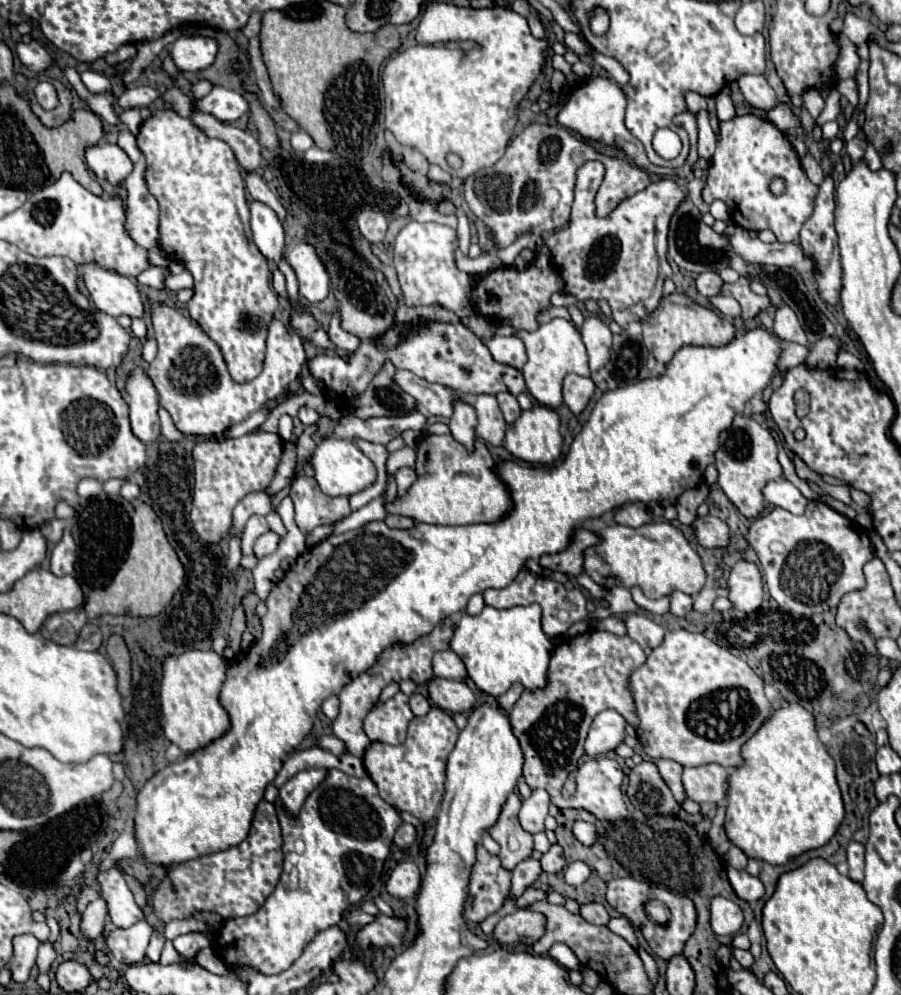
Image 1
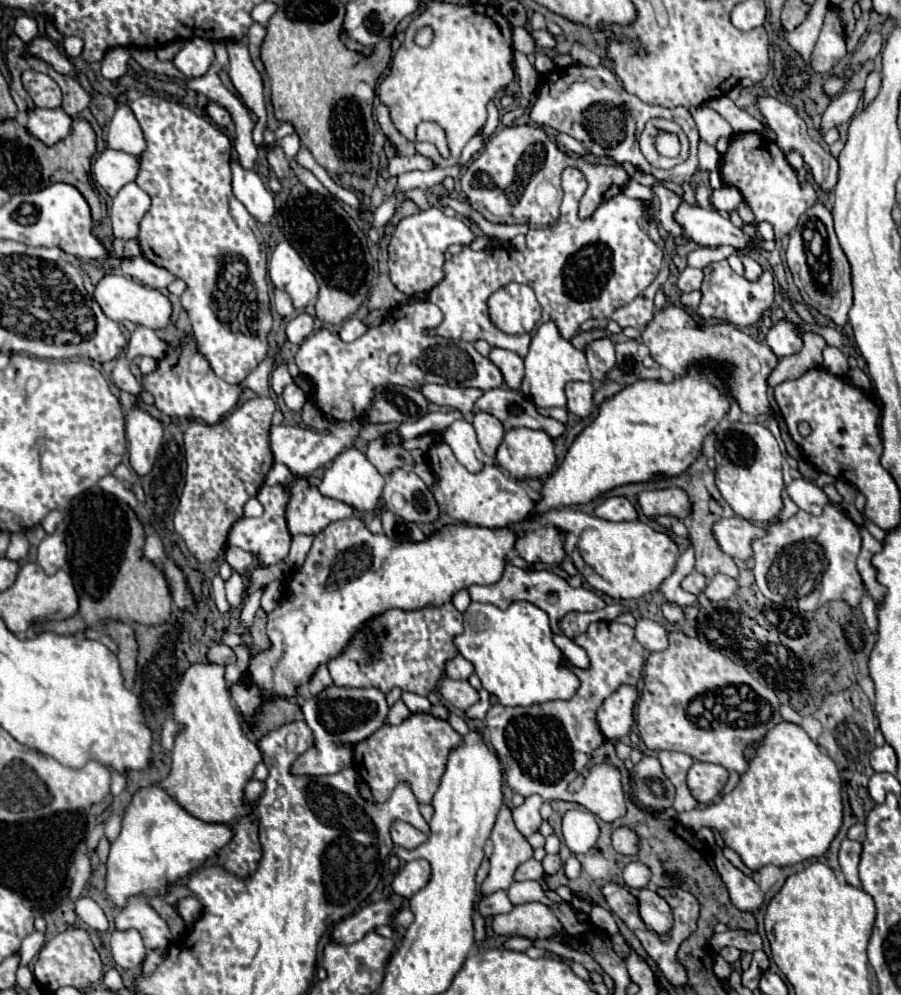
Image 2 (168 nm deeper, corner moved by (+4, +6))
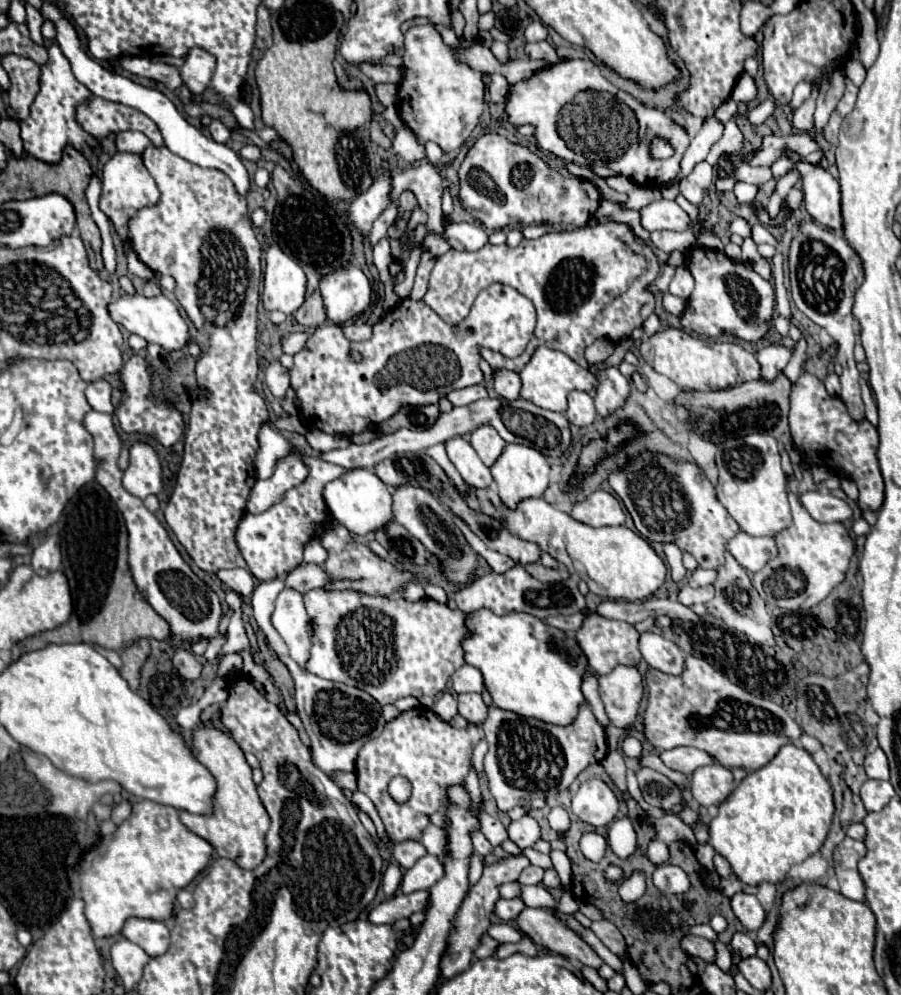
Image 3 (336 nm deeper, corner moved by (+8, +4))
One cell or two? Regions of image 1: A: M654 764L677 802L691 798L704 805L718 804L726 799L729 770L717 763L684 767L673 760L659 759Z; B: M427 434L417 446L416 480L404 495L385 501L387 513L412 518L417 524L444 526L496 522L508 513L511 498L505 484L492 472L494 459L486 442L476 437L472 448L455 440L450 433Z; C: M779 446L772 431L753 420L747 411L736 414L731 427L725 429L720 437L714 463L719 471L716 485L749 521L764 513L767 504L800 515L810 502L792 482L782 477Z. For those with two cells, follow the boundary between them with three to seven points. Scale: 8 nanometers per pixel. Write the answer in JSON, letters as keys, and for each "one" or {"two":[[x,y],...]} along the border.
{"A":{"two":[[684,767],[681,770],[681,782],[686,797]]},"B":"one","C":{"two":[[781,477],[779,476],[769,481],[761,489],[762,496],[767,503]]}}

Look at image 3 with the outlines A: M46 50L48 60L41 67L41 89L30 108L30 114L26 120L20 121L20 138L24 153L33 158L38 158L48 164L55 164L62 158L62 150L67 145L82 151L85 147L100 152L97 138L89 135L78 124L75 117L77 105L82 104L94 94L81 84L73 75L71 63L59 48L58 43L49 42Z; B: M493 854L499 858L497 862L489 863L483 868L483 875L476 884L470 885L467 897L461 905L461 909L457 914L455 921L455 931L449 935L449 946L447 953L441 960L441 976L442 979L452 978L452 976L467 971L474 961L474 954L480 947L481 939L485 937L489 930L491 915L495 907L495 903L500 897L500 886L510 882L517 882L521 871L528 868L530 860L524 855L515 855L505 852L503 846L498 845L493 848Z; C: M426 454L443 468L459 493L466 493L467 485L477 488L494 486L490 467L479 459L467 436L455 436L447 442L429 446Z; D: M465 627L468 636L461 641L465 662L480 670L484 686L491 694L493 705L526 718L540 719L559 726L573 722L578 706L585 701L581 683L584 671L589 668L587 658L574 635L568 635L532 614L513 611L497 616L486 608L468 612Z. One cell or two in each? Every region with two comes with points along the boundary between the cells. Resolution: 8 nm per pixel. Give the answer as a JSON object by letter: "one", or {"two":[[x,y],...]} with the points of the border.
{"A":"one","B":"one","C":{"two":[[444,443],[446,456],[466,485]]},"D":"one"}

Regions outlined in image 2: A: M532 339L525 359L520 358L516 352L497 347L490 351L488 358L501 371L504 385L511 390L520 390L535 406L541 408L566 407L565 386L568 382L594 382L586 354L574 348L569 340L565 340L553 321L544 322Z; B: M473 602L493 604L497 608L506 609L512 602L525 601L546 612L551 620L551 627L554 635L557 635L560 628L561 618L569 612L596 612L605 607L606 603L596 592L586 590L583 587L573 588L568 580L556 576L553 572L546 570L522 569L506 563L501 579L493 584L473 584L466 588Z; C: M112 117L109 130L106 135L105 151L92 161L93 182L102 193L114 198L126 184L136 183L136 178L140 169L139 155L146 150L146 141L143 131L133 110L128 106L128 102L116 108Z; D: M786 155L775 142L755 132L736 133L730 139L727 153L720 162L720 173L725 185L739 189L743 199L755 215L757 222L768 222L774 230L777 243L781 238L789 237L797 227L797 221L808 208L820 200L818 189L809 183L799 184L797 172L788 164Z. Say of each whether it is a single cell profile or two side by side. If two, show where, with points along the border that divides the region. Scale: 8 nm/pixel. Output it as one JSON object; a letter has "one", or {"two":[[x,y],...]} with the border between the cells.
{"A":{"two":[[524,359],[523,374],[520,389]]},"B":"one","C":{"two":[[107,147],[123,151],[138,156]]},"D":"one"}

